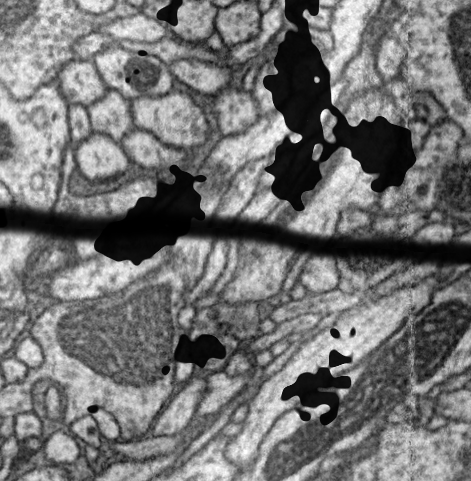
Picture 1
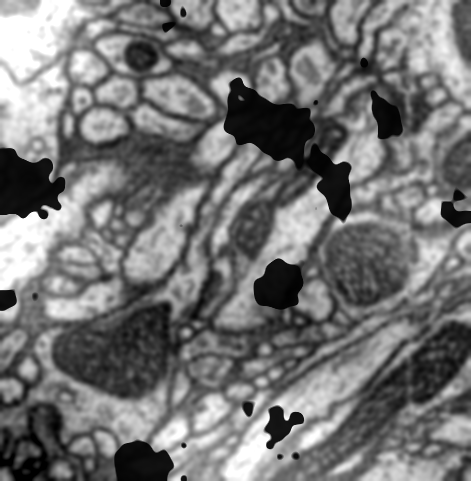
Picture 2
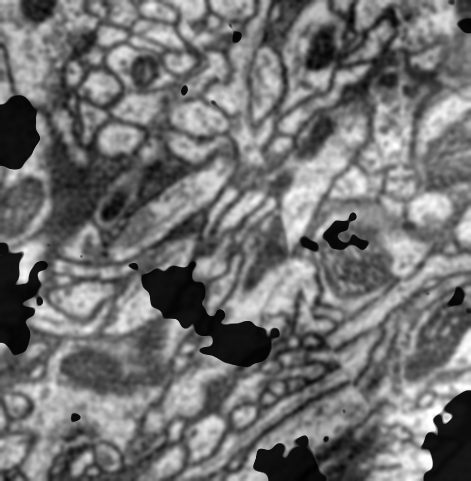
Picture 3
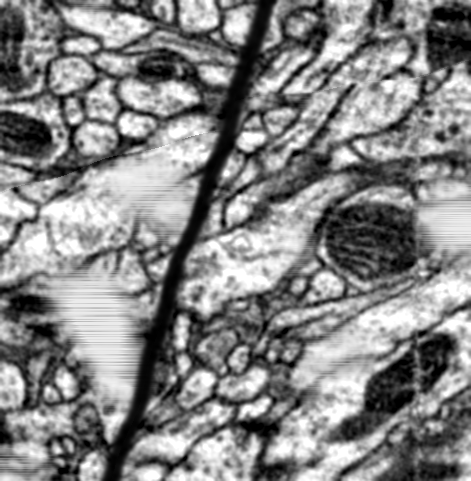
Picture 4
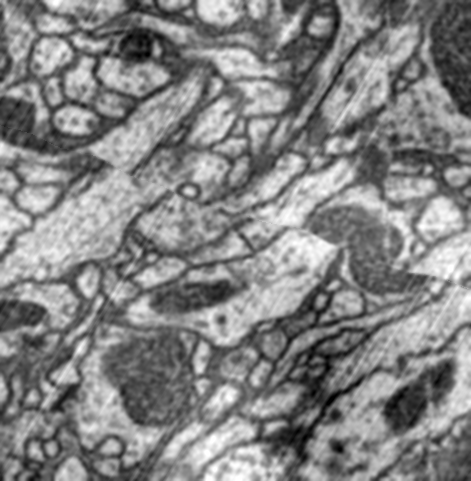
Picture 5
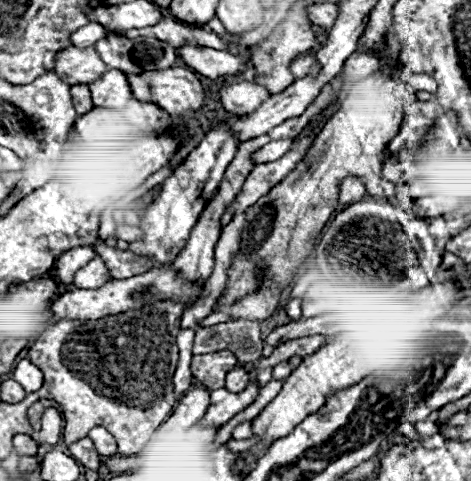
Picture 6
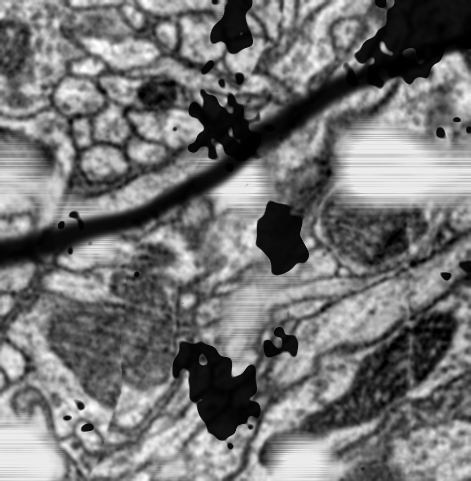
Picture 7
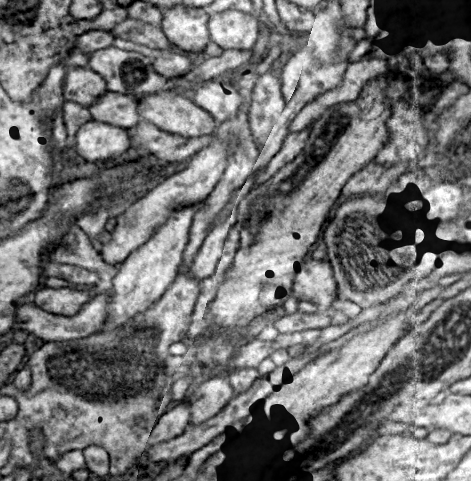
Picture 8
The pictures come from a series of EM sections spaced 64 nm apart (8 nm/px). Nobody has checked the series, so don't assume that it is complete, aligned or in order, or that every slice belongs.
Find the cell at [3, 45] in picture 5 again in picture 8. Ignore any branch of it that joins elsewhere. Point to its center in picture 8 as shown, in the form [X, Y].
[25, 20]

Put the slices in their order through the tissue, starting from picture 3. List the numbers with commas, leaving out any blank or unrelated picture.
3, 8, 2, 1, 6, 7, 4, 5

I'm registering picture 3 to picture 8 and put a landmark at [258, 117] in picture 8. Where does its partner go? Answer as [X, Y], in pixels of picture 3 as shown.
[256, 85]

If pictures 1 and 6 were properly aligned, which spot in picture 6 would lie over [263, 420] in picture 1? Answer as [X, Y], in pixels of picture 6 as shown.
[261, 442]

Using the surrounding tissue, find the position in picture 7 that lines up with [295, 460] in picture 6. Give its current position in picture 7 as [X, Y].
[293, 428]

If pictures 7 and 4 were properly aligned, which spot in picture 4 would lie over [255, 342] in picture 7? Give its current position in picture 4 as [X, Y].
[257, 362]

